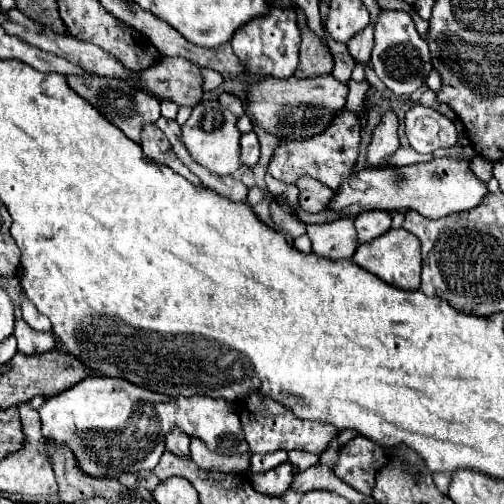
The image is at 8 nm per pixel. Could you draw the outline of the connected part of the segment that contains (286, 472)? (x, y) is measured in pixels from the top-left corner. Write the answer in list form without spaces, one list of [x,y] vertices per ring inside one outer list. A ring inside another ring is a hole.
[[[288,462],[276,466],[268,472],[250,474],[250,482],[252,482],[254,490],[258,490],[260,494],[266,494],[266,496],[282,496],[290,488],[292,480],[294,480],[294,470]]]

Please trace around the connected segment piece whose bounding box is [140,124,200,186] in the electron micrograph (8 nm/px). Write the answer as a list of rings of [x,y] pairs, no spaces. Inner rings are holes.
[[[144,124],[142,126],[142,142],[140,144],[142,144],[142,150],[144,150],[146,158],[150,158],[158,164],[166,164],[168,168],[182,174],[192,184],[200,186],[200,180],[176,158],[170,142],[166,142],[166,136],[162,134],[162,130],[156,124]]]

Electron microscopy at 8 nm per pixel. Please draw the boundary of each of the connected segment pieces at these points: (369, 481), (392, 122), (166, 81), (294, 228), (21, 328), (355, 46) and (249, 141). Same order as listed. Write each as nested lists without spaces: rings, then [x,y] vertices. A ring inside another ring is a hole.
[[[356,436],[340,448],[338,460],[334,464],[334,474],[358,492],[370,496],[376,484],[376,472],[386,462],[388,456],[382,446],[364,436]]]
[[[388,110],[380,124],[374,128],[372,140],[368,144],[366,152],[366,162],[370,168],[388,168],[390,166],[390,156],[400,148],[398,140],[398,116]]]
[[[160,58],[154,66],[140,72],[142,86],[158,100],[172,100],[178,106],[196,106],[204,96],[202,74],[196,62],[186,58]]]
[[[276,202],[270,204],[270,210],[272,210],[272,220],[274,220],[286,234],[290,234],[292,238],[298,238],[298,236],[302,236],[302,234],[306,232],[306,224],[304,224],[298,216],[288,214],[286,210],[282,210]]]
[[[16,320],[16,326],[14,326],[14,336],[18,340],[18,352],[22,354],[42,354],[42,352],[48,352],[54,348],[54,342],[56,338],[52,334],[46,334],[46,332],[38,332],[34,328],[30,328],[24,320]]]
[[[370,22],[370,26],[366,26],[360,34],[356,34],[348,42],[348,52],[354,58],[354,62],[366,64],[366,62],[370,62],[372,46],[374,46],[374,22]]]
[[[254,132],[242,134],[240,136],[240,162],[246,166],[254,166],[258,162],[260,156],[260,146],[258,146],[258,138]]]

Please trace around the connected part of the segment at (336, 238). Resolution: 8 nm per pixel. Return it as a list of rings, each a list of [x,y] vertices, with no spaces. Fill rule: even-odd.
[[[350,216],[338,218],[330,224],[308,224],[308,236],[312,240],[312,250],[330,260],[352,258],[358,248],[354,218]]]

